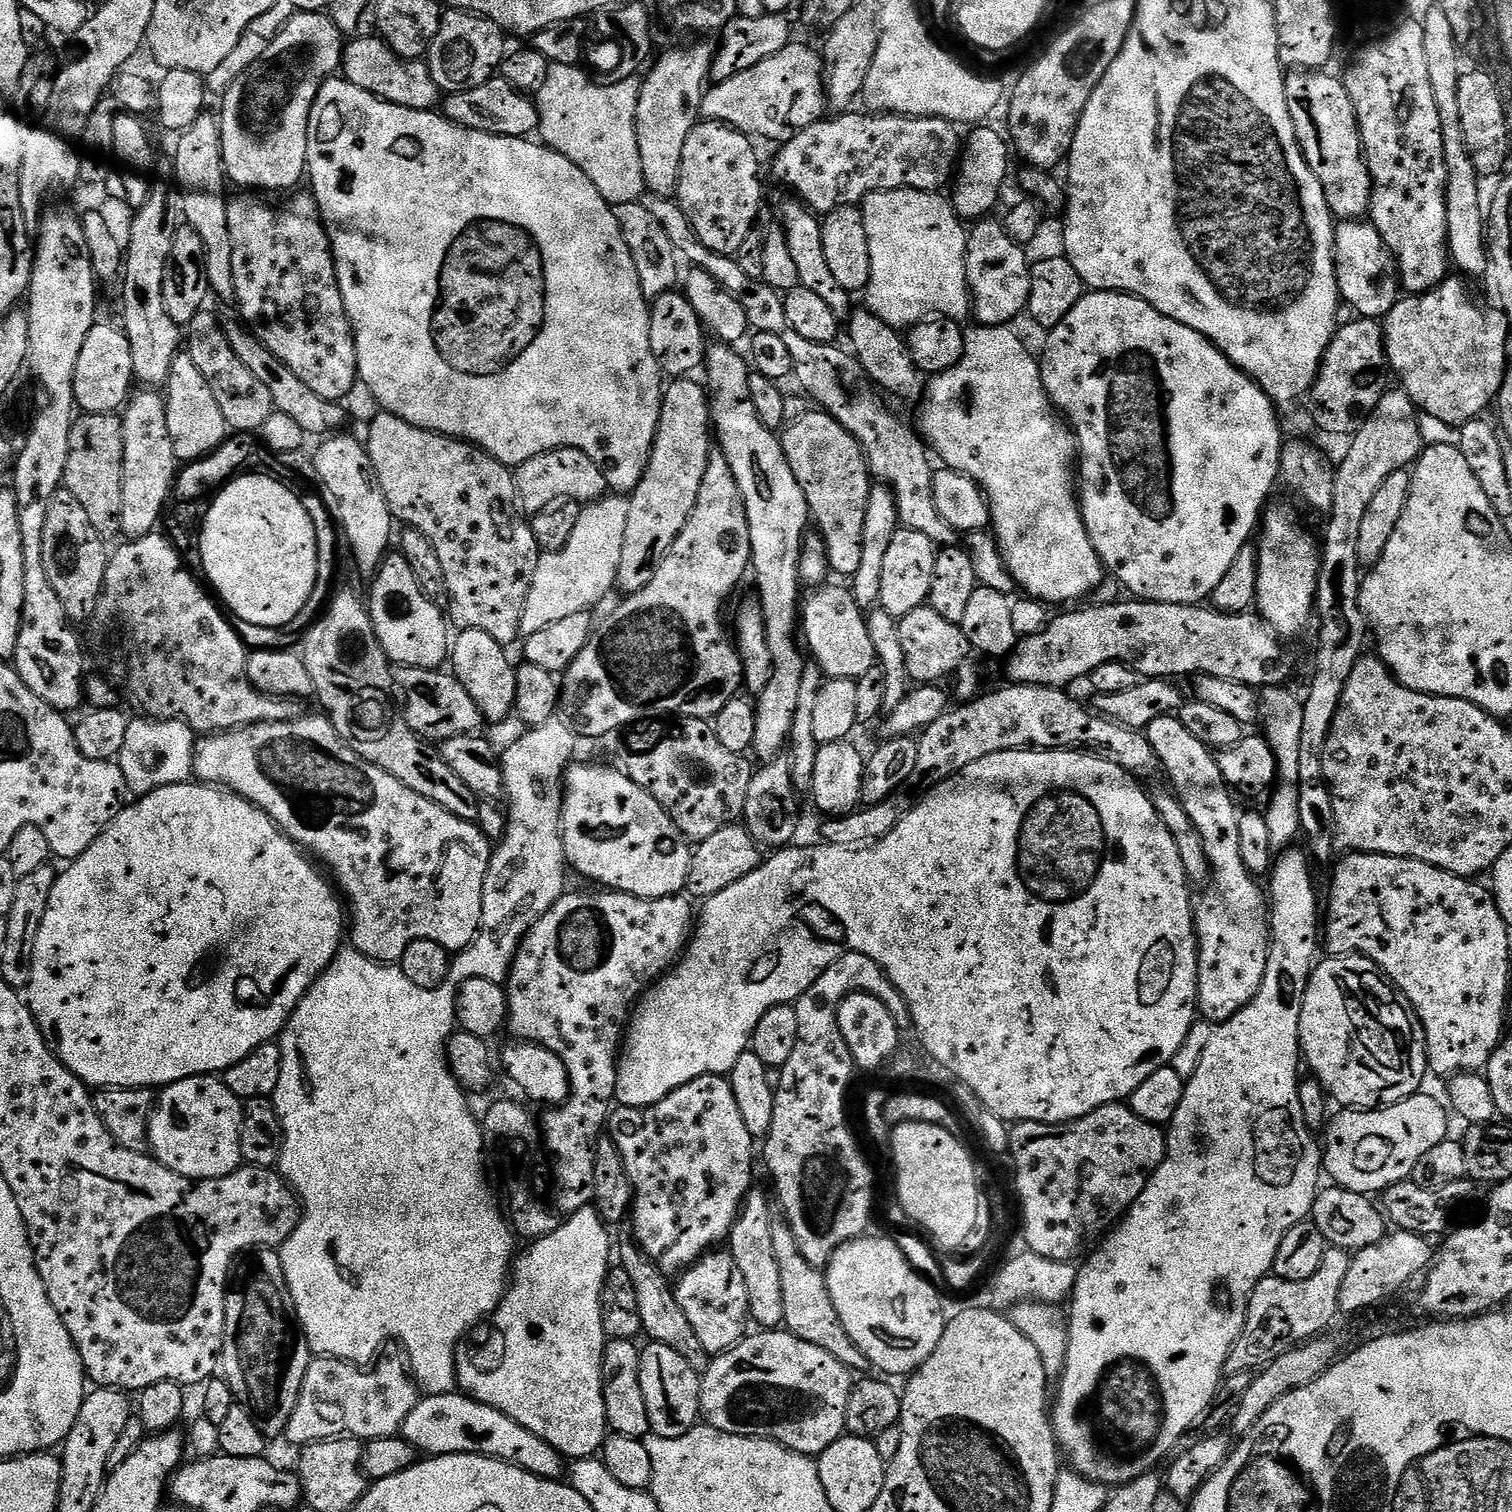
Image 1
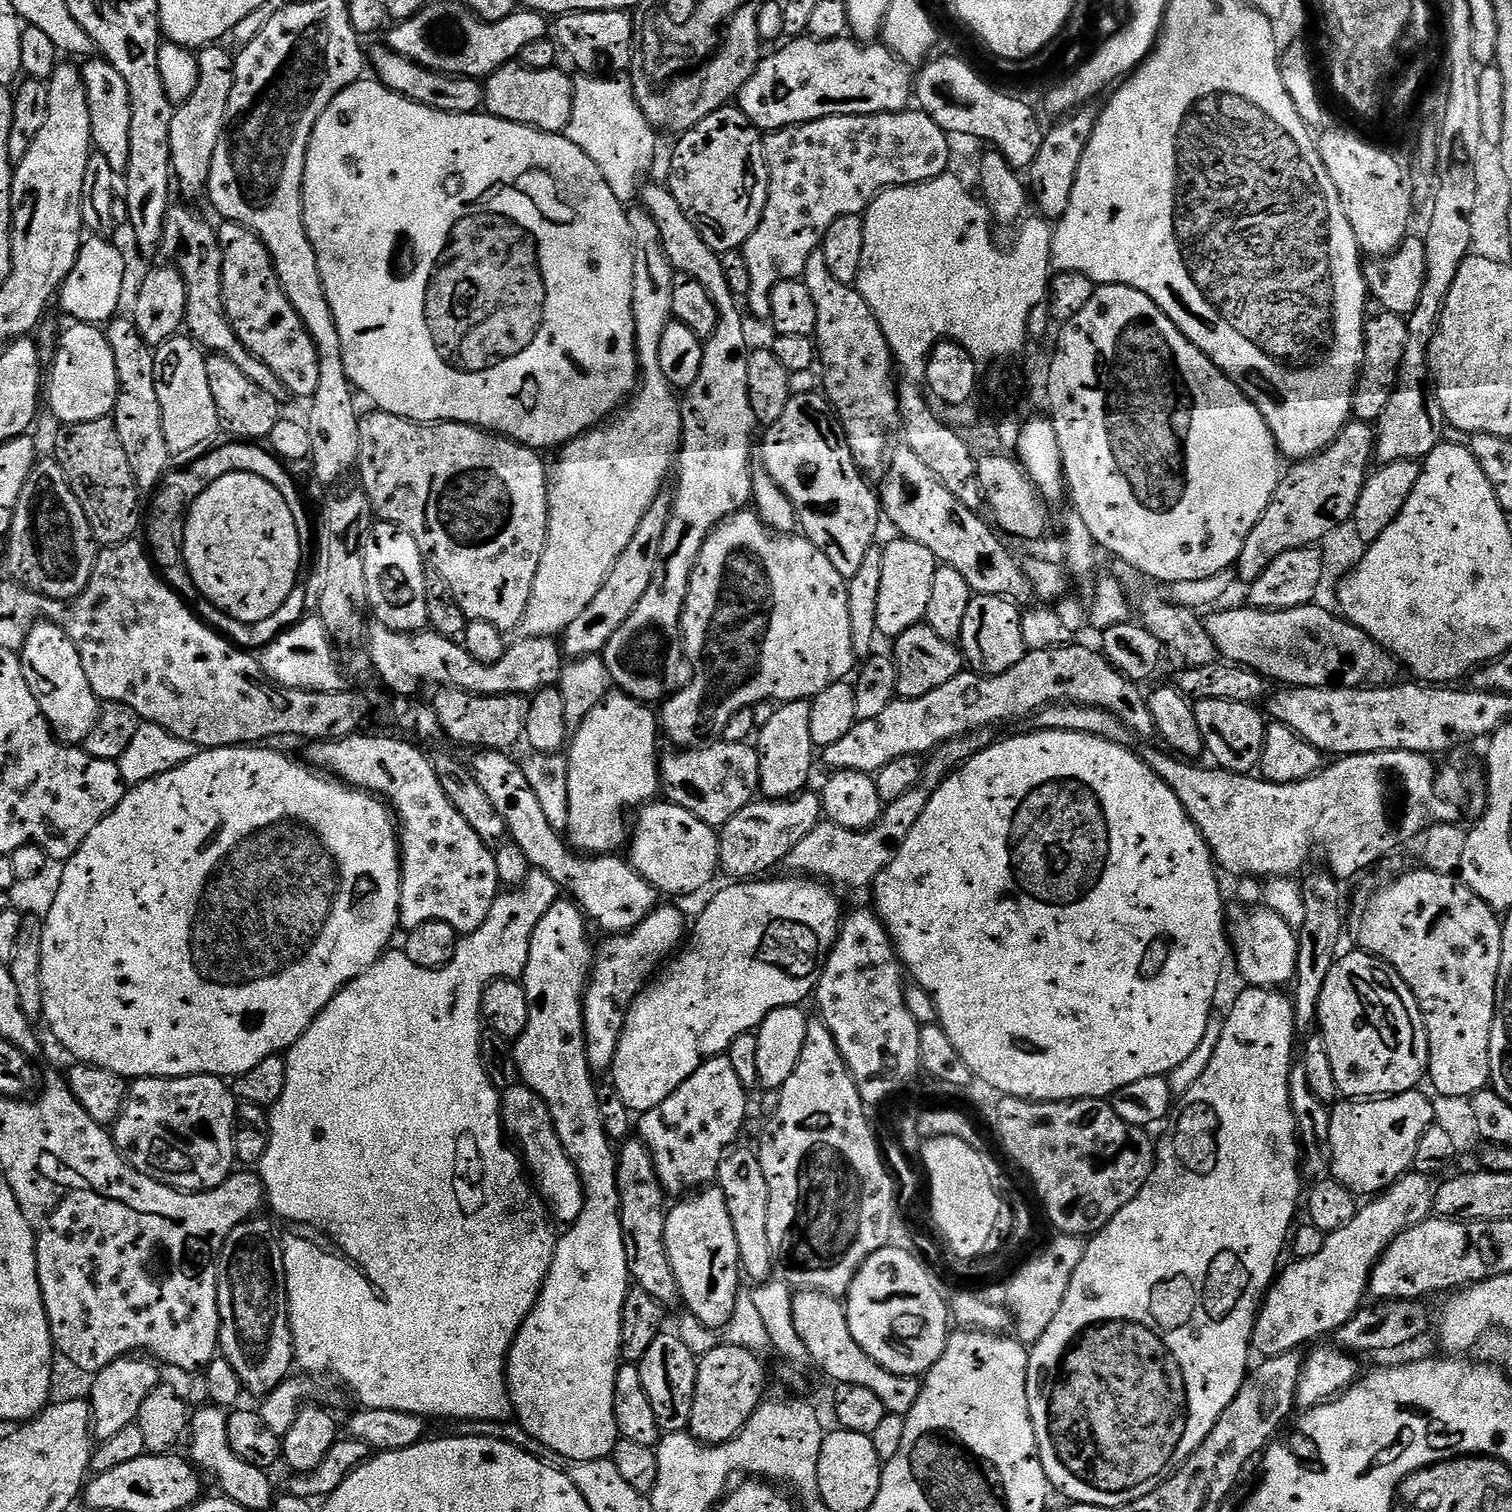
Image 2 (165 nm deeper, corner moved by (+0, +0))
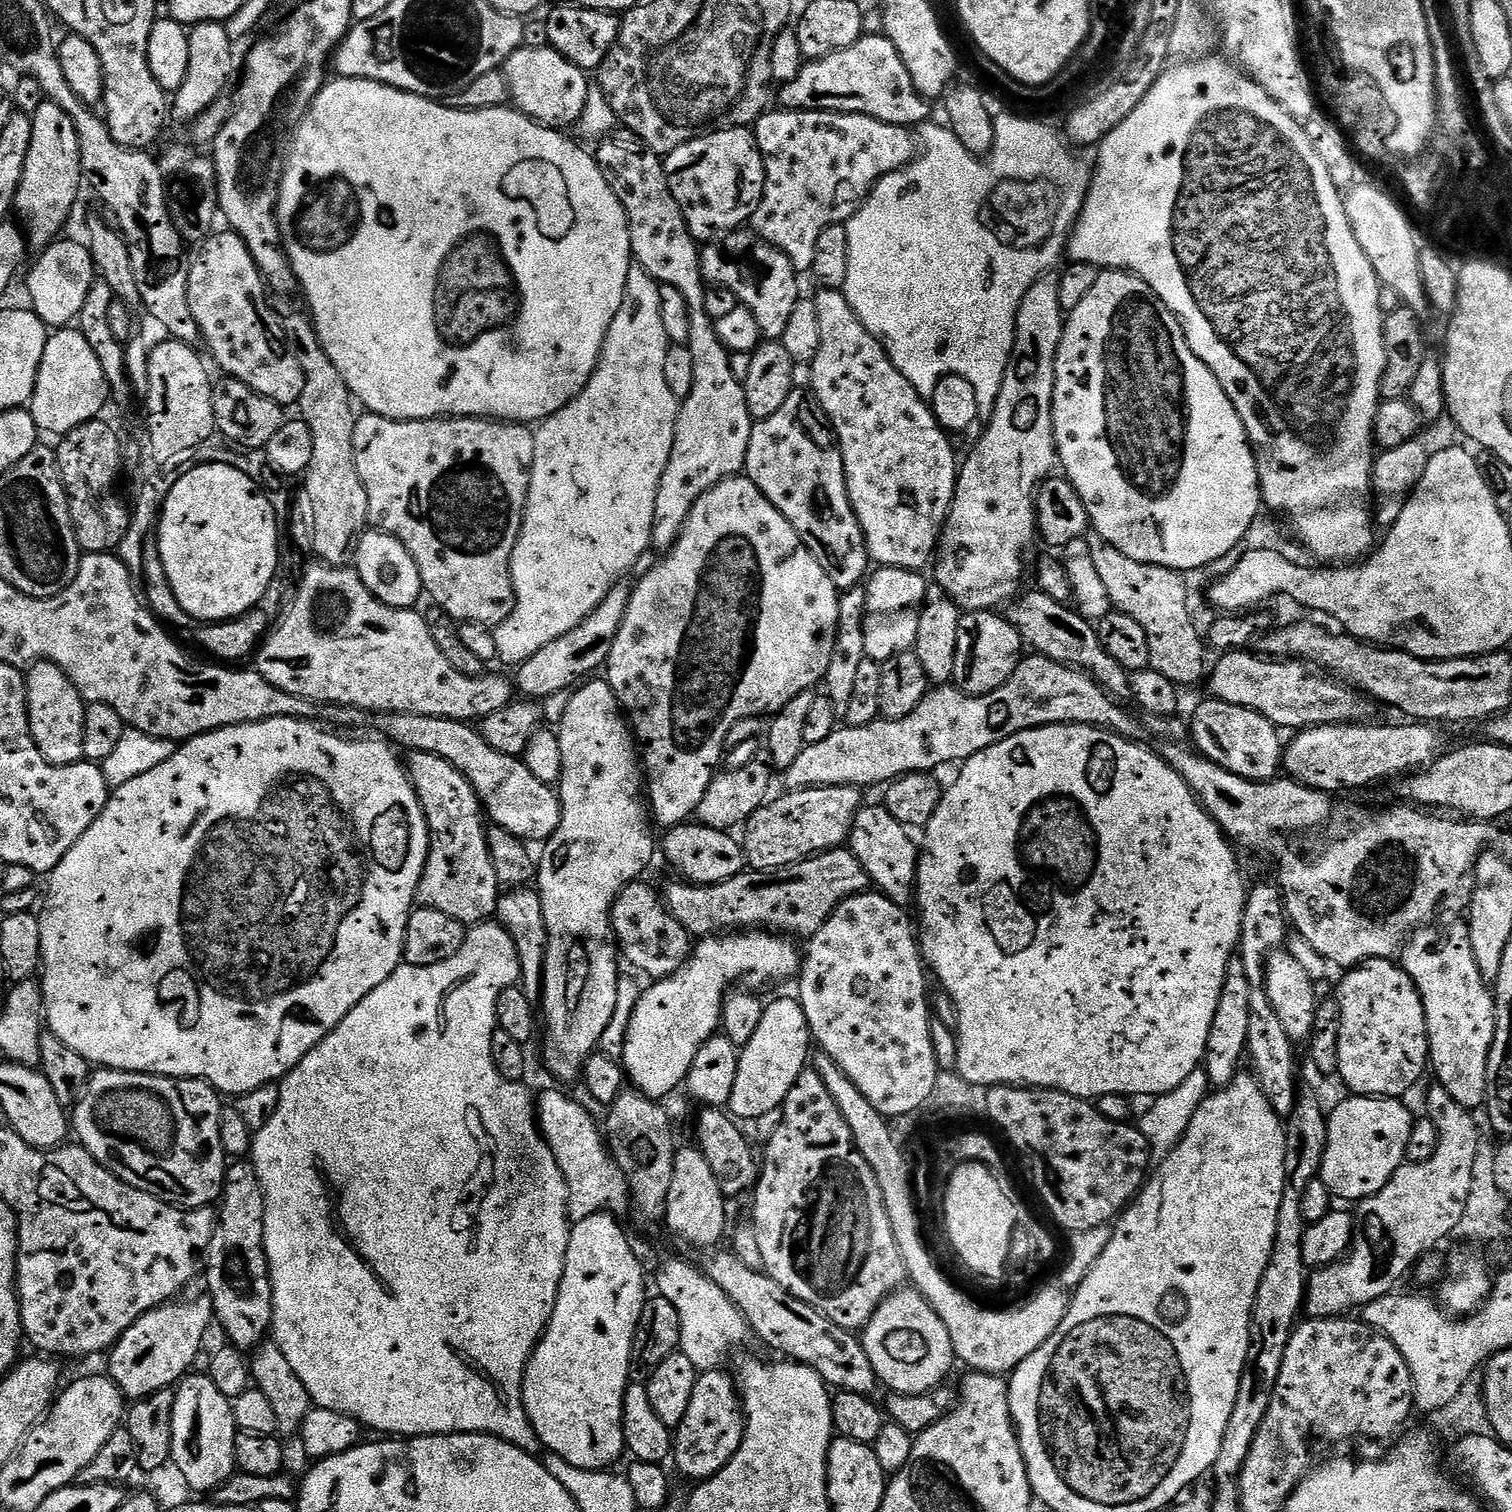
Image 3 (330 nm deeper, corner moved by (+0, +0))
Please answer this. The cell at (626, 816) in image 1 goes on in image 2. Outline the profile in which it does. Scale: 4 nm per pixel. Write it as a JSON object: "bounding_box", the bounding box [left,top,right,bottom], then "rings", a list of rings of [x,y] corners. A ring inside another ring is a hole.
{"bounding_box":[630,802,720,896],"rings":[[[649,802],[639,809],[640,821],[635,821],[634,827],[630,832],[630,849],[632,848],[632,856],[630,855],[630,863],[635,872],[646,882],[650,882],[657,893],[664,894],[669,892],[672,896],[688,896],[691,892],[696,892],[699,888],[704,888],[712,880],[712,875],[717,875],[718,865],[720,862],[720,838],[717,829],[712,828],[706,822],[702,822],[698,818],[694,818],[694,814],[690,814],[690,810],[682,810],[682,806],[677,804],[669,804],[667,802]]]}

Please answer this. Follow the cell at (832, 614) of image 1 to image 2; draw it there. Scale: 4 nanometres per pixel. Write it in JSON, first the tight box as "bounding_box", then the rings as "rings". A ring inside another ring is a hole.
{"bounding_box":[658,510,858,750],"rings":[[[752,510],[736,512],[734,515],[728,516],[721,524],[716,525],[713,532],[706,538],[706,542],[696,559],[694,570],[690,574],[690,586],[686,594],[684,613],[680,619],[680,634],[684,655],[690,665],[691,676],[680,691],[673,692],[663,701],[662,707],[664,709],[659,709],[658,724],[663,735],[665,732],[676,743],[673,745],[684,750],[719,737],[726,730],[726,722],[730,722],[730,718],[734,718],[734,714],[747,708],[752,709],[756,703],[811,700],[812,697],[822,694],[822,690],[826,690],[826,686],[834,686],[847,681],[853,675],[858,664],[858,657],[854,650],[854,638],[850,630],[847,579],[842,574],[838,574],[838,570],[834,570],[830,558],[826,558],[826,554],[822,554],[822,550],[818,550],[818,546],[814,546],[814,542],[807,540],[803,534],[777,534],[771,528],[767,528]],[[768,588],[772,591],[772,613],[769,616]]]}

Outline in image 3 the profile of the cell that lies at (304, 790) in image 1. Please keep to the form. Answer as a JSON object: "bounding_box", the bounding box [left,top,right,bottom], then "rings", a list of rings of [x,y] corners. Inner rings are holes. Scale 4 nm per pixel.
{"bounding_box":[406,752,502,926],"rings":[[[412,752],[406,767],[428,820],[428,862],[420,879],[418,900],[425,908],[442,910],[466,926],[491,921],[502,895],[488,849],[486,816],[474,786],[450,762],[429,752]]]}

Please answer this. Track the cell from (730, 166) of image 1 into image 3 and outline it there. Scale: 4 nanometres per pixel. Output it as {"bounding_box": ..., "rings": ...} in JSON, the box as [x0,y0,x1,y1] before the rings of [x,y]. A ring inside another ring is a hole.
{"bounding_box":[663,128,764,242],"rings":[[[722,128],[678,146],[663,157],[664,173],[674,194],[674,202],[686,218],[686,226],[697,242],[715,242],[728,233],[743,229],[758,210],[764,197],[764,159],[756,145],[756,137],[748,128]]]}

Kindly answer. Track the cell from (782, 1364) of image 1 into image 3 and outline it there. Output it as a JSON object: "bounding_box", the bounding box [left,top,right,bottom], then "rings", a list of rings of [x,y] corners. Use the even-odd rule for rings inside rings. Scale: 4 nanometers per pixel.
{"bounding_box":[671,1371,744,1482],"rings":[[[701,1371],[696,1377],[694,1394],[690,1394],[690,1407],[686,1410],[686,1418],[674,1430],[671,1459],[676,1460],[676,1468],[692,1482],[703,1482],[711,1476],[717,1476],[728,1464],[729,1456],[733,1456],[744,1437],[744,1410],[742,1396],[738,1384],[724,1372]]]}

